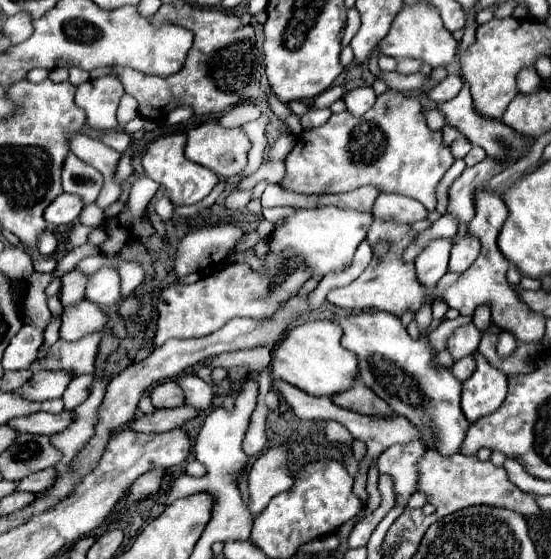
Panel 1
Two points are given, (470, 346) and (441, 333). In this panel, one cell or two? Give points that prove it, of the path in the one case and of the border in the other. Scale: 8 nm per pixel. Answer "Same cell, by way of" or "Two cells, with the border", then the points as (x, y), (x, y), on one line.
Two cells, with the border (445, 349), (447, 338), (449, 338), (449, 336), (453, 333), (453, 330), (455, 330), (455, 328), (458, 328), (463, 324), (472, 323)

